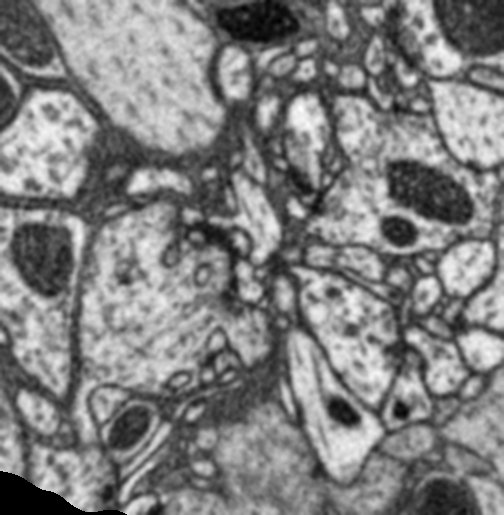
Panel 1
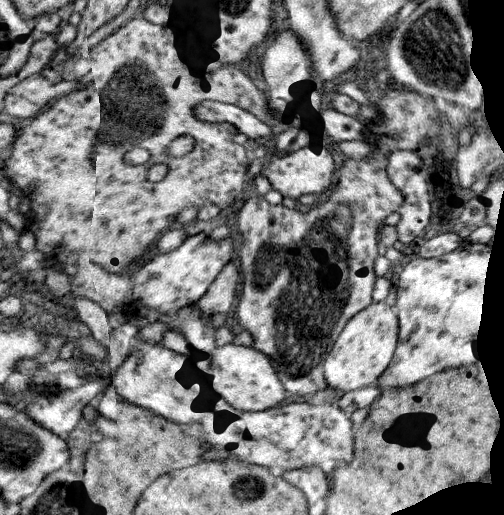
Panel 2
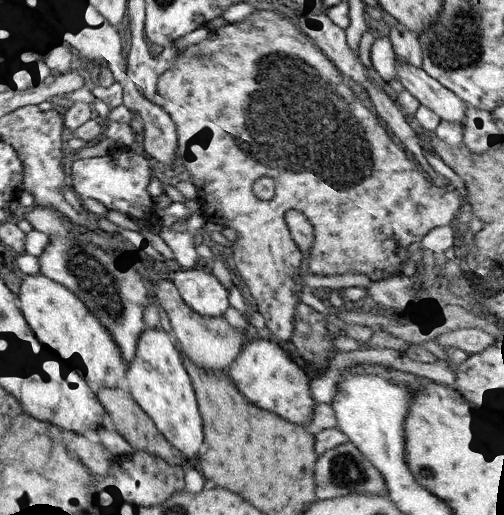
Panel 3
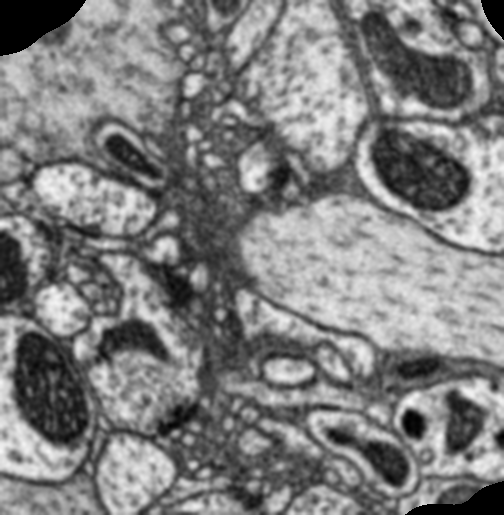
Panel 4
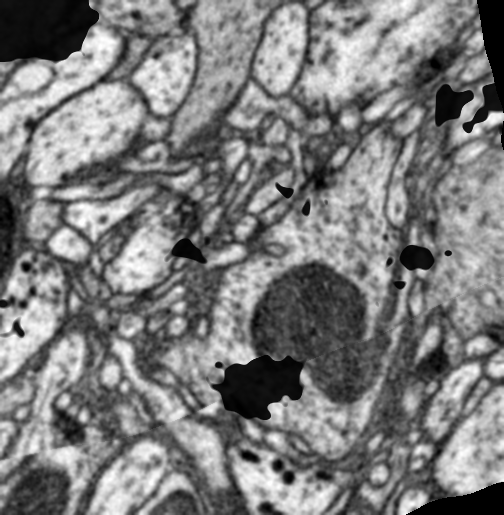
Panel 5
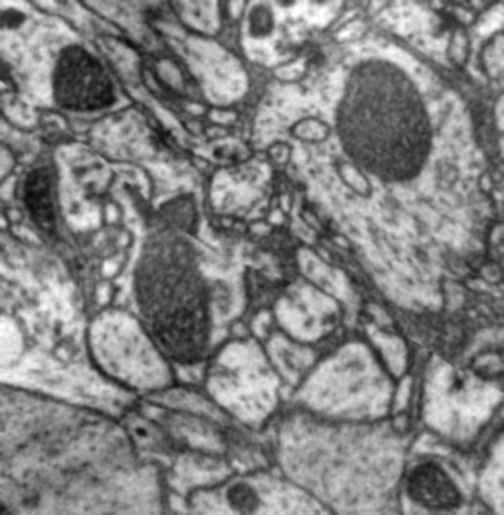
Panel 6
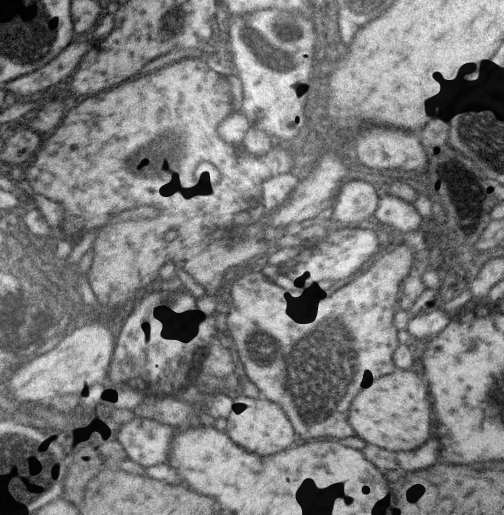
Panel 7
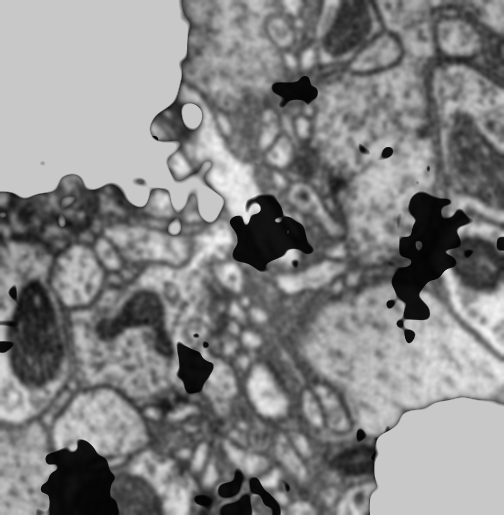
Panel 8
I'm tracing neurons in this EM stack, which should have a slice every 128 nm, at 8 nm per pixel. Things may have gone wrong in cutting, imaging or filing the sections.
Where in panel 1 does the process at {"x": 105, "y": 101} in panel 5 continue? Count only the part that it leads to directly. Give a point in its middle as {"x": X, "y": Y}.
{"x": 478, "y": 126}

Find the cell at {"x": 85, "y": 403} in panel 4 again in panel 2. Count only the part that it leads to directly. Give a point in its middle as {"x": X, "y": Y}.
{"x": 300, "y": 435}

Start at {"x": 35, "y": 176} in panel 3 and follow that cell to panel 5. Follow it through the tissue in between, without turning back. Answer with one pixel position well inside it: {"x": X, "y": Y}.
{"x": 30, "y": 509}

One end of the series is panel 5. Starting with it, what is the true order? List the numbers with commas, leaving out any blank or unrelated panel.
5, 3, 6, 2, 7, 1, 8, 4

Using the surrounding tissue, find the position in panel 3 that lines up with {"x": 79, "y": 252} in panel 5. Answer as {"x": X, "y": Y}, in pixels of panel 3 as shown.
{"x": 48, "y": 206}

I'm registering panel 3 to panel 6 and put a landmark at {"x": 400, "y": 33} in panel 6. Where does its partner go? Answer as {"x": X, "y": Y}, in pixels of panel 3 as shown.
{"x": 319, "y": 39}

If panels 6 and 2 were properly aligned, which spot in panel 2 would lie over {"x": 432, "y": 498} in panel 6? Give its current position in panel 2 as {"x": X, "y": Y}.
{"x": 58, "y": 512}

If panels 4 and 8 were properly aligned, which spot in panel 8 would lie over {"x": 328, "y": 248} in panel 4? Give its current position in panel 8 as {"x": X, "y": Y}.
{"x": 364, "y": 322}

